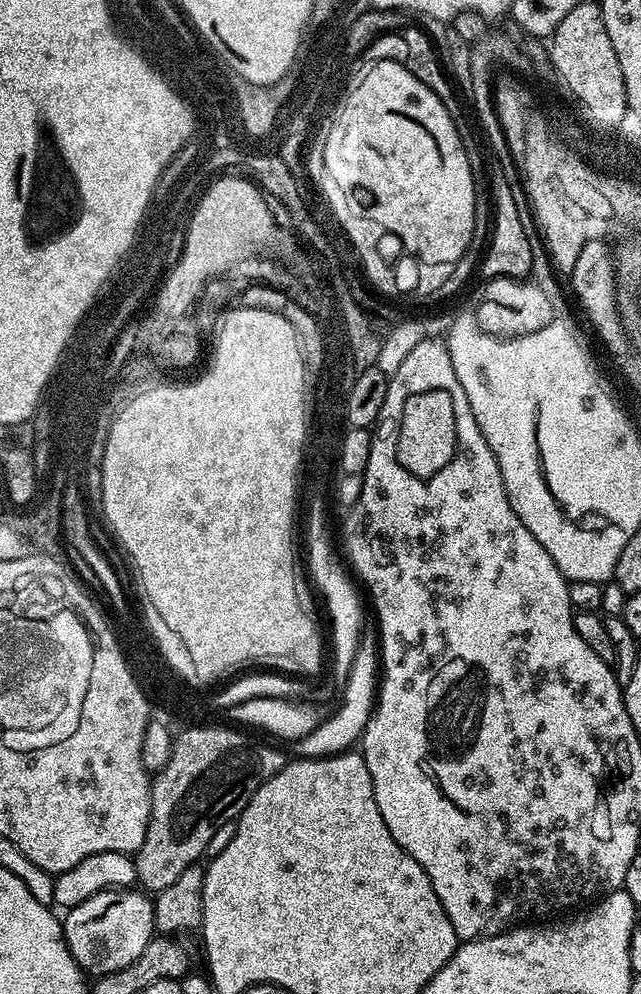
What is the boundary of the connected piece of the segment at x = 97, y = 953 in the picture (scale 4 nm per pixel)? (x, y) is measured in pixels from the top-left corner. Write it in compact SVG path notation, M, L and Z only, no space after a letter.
M107 888L105 892L94 894L86 898L86 902L63 913L64 940L68 943L68 949L76 959L77 966L85 973L98 977L110 974L114 970L122 970L122 966L130 966L130 962L134 962L134 958L138 958L138 954L146 950L146 942L150 942L156 932L156 919L152 913L154 904L143 891L136 891L127 888Z

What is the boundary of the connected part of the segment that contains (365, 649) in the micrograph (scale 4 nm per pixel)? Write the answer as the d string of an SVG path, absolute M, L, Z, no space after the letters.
M372 622L365 623L360 629L360 644L356 647L356 653L352 659L352 671L348 673L342 689L344 701L341 702L340 709L332 717L325 717L315 730L293 743L292 748L297 757L319 759L322 756L336 755L347 751L353 745L352 742L359 741L378 699L378 673L382 668L379 655L380 641L377 625Z

